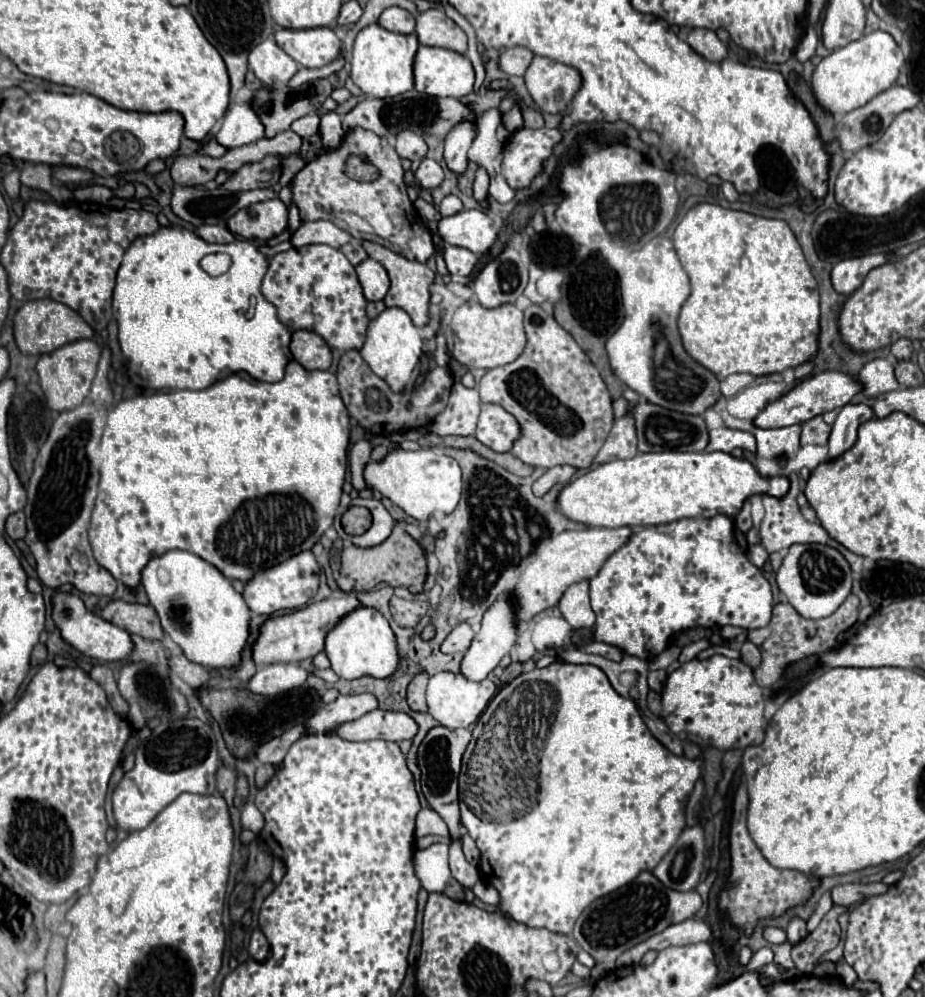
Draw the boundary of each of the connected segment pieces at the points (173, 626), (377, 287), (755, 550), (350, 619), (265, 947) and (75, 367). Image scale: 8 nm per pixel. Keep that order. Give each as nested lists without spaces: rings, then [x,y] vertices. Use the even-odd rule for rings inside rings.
[[[171,549],[151,557],[141,571],[141,585],[155,607],[165,635],[169,635],[193,663],[205,667],[233,667],[249,637],[249,609],[231,581],[201,557]]]
[[[373,259],[361,261],[357,267],[357,277],[363,287],[363,295],[367,301],[381,301],[389,291],[389,275],[385,267]]]
[[[757,543],[757,545],[747,547],[747,557],[749,557],[749,561],[753,561],[753,565],[757,565],[757,567],[761,569],[761,567],[763,567],[763,563],[767,561],[769,553],[765,551],[765,547],[763,547],[761,543]]]
[[[357,607],[349,611],[325,637],[325,653],[331,661],[331,669],[343,679],[359,679],[363,675],[389,677],[397,669],[397,639],[387,619],[373,607]]]
[[[255,929],[251,933],[251,943],[249,943],[249,953],[255,961],[263,961],[267,955],[269,955],[269,943],[263,935],[261,929]]]
[[[77,339],[73,343],[67,343],[53,353],[41,355],[37,361],[37,373],[39,381],[43,387],[43,393],[47,397],[47,405],[55,411],[67,411],[77,405],[87,397],[95,371],[97,371],[97,361],[101,355],[101,347],[91,341],[91,339]]]

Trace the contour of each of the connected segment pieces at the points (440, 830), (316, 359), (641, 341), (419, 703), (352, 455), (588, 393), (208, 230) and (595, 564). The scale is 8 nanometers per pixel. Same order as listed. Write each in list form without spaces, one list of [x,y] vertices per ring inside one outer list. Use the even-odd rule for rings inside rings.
[[[425,807],[417,813],[417,823],[415,823],[417,831],[417,839],[425,837],[425,835],[443,835],[447,837],[449,831],[445,829],[445,821],[441,821],[441,817],[437,817],[437,813],[433,813],[433,809]]]
[[[295,331],[291,337],[291,355],[305,369],[329,369],[331,365],[331,349],[325,345],[317,333],[311,331]]]
[[[659,235],[645,247],[633,251],[619,277],[625,319],[607,339],[607,355],[613,373],[649,403],[689,415],[703,415],[719,397],[719,379],[687,355],[683,349],[677,317],[691,293],[689,275],[681,267],[673,241]]]
[[[425,671],[417,673],[409,687],[407,687],[407,703],[411,707],[411,711],[415,709],[427,709],[427,703],[425,703],[425,687],[427,687],[427,681],[429,681],[429,675]]]
[[[361,439],[349,451],[349,471],[351,471],[351,483],[353,483],[355,491],[361,491],[361,489],[367,487],[365,479],[363,479],[363,467],[371,459],[369,457],[371,455],[371,447],[373,447],[371,441]]]
[[[531,305],[525,309],[525,331],[527,345],[523,353],[507,365],[489,369],[479,381],[479,393],[483,403],[501,405],[507,413],[511,413],[519,427],[521,435],[513,443],[511,453],[531,467],[551,469],[555,465],[573,465],[577,469],[587,469],[593,463],[593,457],[605,443],[609,429],[613,425],[613,409],[611,395],[601,379],[597,367],[585,355],[585,351],[577,345],[577,341],[553,319],[553,315],[545,313],[539,305]]]
[[[201,225],[197,229],[197,235],[209,243],[231,243],[235,241],[235,235],[221,225]]]
[[[617,527],[617,529],[581,529],[581,531],[565,531],[559,533],[545,549],[543,553],[525,569],[525,573],[519,577],[517,585],[513,587],[515,603],[517,603],[517,617],[519,623],[529,621],[529,617],[537,615],[543,609],[555,607],[565,593],[565,589],[573,583],[579,583],[583,579],[593,579],[603,563],[629,541],[631,527]]]

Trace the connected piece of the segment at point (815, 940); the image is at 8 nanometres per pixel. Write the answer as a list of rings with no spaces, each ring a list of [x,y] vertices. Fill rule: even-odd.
[[[833,905],[833,909],[821,919],[819,927],[813,933],[809,933],[799,945],[795,945],[791,949],[791,957],[795,961],[795,967],[801,973],[811,973],[811,967],[815,967],[819,963],[819,957],[825,951],[837,947],[839,937],[841,937],[841,927],[837,923],[837,917],[845,911],[847,911],[847,907]]]

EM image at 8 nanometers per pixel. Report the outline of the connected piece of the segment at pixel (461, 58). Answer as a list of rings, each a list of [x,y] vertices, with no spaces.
[[[421,45],[417,49],[415,61],[413,61],[413,75],[415,75],[413,77],[415,91],[431,95],[431,97],[457,97],[457,99],[461,99],[473,91],[473,81],[475,81],[471,61],[465,55],[459,55],[459,53],[443,49],[443,47],[425,47],[425,45]]]

